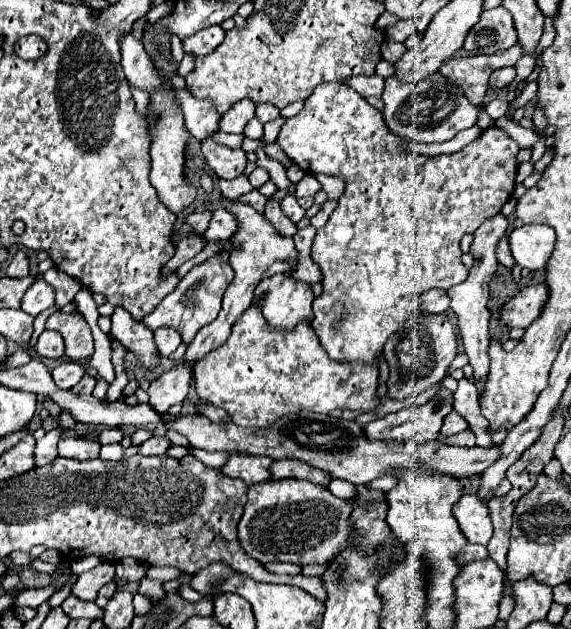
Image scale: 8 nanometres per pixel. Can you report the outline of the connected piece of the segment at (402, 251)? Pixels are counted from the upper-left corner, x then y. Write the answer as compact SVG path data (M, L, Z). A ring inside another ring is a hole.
M320 83L312 95L304 101L304 109L286 119L284 125L280 127L280 133L278 133L278 145L282 147L282 151L300 167L304 169L306 173L326 173L326 175L336 175L336 177L342 177L346 181L346 191L342 195L342 199L338 199L338 207L332 211L328 223L316 231L316 237L312 241L312 259L320 265L322 269L322 289L324 293L320 297L314 299L314 305L312 305L312 311L314 311L314 321L312 321L312 327L322 343L322 347L326 349L326 353L330 355L330 359L334 361L364 361L364 363L376 363L376 355L382 353L384 349L384 343L386 339L396 333L406 321L408 317L412 315L412 311L416 309L414 305L414 297L428 291L428 289L434 289L434 287L440 287L440 289L450 289L458 283L462 283L466 277L468 277L468 269L460 263L460 239L466 235L466 233L474 233L486 219L494 217L496 213L500 213L502 205L512 197L514 193L514 181L516 181L516 173L518 173L518 151L520 151L520 145L502 129L498 127L488 127L480 133L480 137L476 141L472 141L470 145L466 145L462 151L458 153L452 153L452 155L440 155L440 157L412 157L410 153L406 153L406 147L408 147L408 141L404 141L402 137L394 135L388 131L388 127L384 125L384 117L378 109L374 109L372 105L366 103L366 99L362 95L358 95L352 87L344 85L344 83Z

